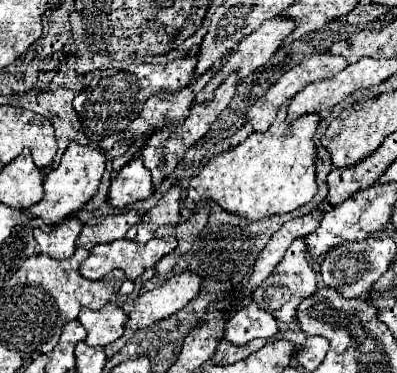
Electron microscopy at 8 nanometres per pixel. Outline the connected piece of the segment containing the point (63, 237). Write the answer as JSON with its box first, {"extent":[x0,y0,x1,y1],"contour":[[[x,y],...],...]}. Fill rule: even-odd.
{"extent":[34,217,82,259],"contour":[[[78,217],[66,219],[62,225],[52,229],[50,233],[44,233],[40,229],[34,229],[34,239],[38,245],[38,253],[46,253],[52,259],[70,259],[76,249],[76,239],[82,231],[82,221]]]}

